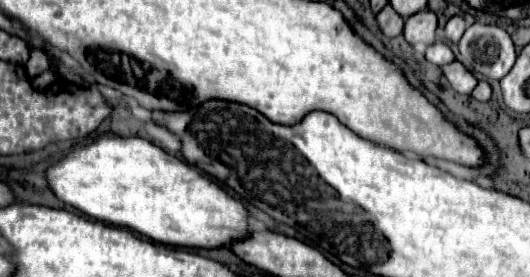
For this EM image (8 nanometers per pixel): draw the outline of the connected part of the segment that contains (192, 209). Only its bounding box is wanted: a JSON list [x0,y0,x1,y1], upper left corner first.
[46,136,250,248]

